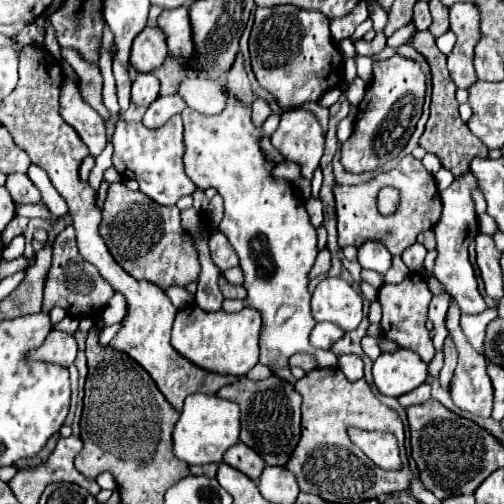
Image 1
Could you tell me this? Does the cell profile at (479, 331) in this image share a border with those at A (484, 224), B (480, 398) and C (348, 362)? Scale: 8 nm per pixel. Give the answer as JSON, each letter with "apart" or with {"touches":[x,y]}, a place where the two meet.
{"A":"apart","B":{"touches":[466,338]},"C":"apart"}

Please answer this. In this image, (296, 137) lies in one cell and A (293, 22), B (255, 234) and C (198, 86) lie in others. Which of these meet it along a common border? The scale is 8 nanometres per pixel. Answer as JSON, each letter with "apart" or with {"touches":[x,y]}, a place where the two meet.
{"A":{"touches":[292,108]},"B":{"touches":[277,125]},"C":"apart"}

